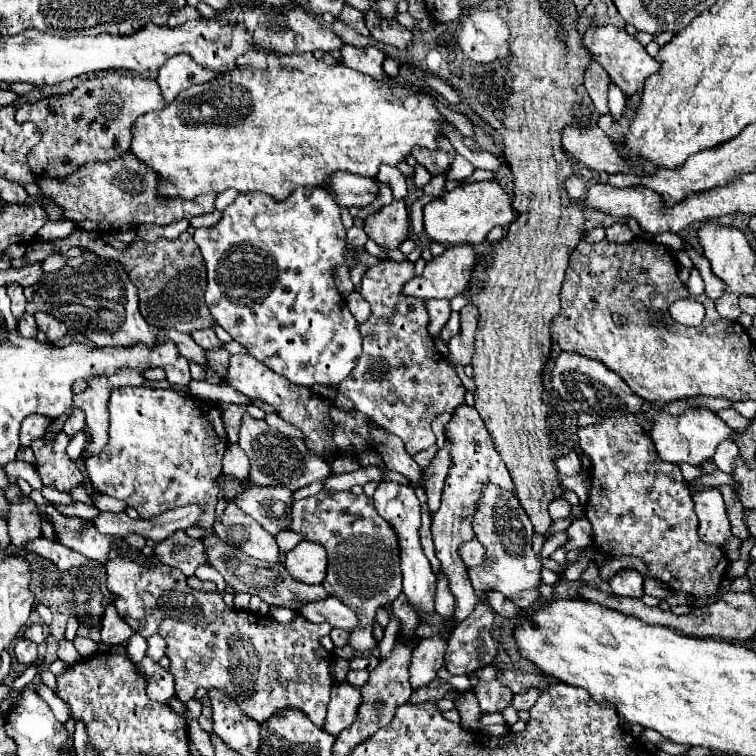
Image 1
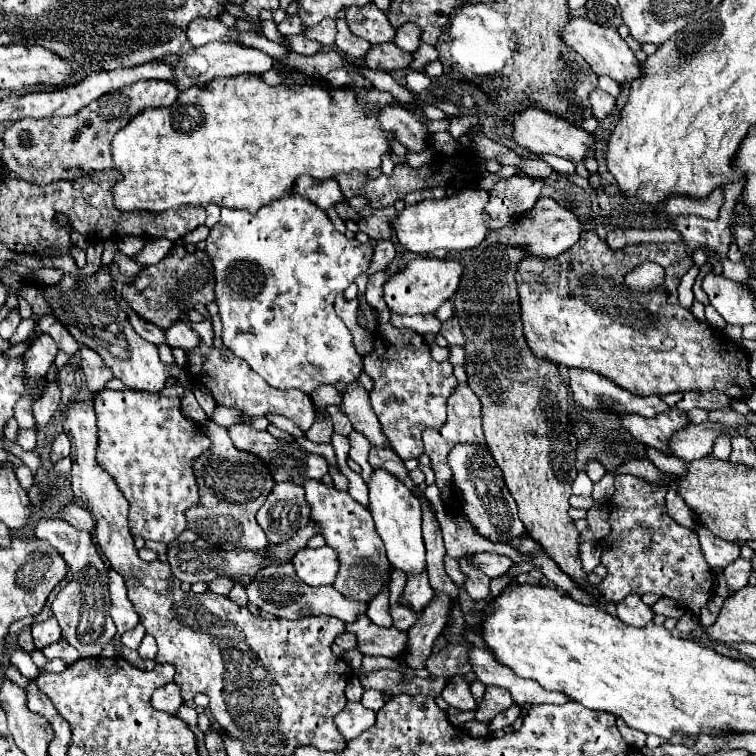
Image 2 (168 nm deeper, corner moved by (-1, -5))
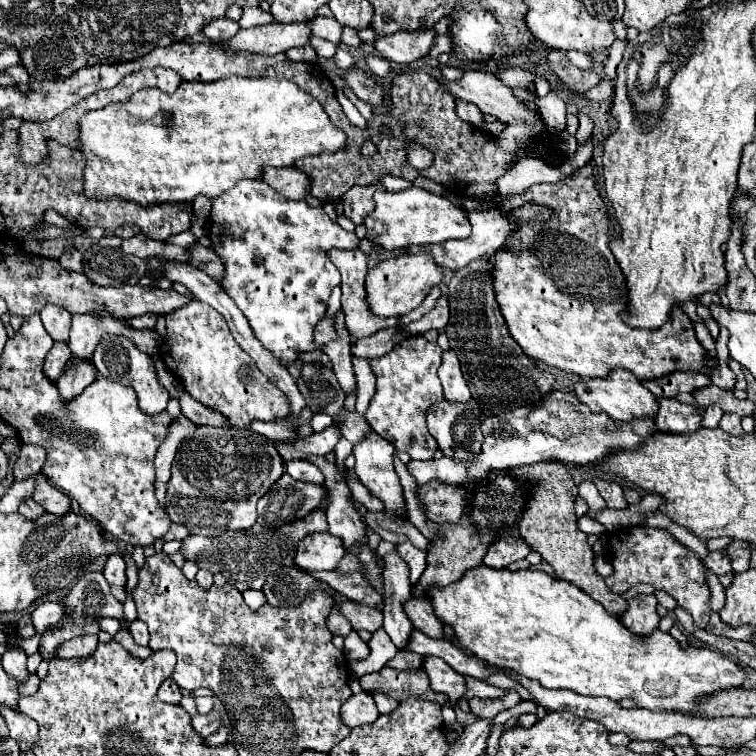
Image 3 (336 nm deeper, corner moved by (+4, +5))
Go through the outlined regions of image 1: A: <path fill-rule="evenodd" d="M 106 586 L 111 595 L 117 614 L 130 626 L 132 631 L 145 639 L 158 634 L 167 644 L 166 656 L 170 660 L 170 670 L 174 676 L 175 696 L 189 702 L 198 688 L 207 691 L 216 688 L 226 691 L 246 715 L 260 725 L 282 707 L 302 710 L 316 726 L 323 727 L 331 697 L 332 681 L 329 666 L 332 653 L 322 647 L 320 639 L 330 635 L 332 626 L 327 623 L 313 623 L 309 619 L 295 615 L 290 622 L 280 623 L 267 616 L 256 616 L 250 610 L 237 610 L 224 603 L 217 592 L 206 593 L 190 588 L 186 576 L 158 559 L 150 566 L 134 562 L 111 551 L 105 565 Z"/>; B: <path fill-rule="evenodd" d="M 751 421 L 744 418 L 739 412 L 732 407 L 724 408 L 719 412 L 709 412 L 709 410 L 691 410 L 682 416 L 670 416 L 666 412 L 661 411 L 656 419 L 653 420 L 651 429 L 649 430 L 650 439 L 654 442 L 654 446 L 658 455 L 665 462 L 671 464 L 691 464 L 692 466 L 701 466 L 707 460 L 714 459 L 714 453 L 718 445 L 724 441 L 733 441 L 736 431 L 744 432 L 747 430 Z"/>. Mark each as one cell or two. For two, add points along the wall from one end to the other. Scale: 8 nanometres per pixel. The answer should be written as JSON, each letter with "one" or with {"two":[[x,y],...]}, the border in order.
{"A":"one","B":{"two":[[715,414],[725,422],[735,432]]}}

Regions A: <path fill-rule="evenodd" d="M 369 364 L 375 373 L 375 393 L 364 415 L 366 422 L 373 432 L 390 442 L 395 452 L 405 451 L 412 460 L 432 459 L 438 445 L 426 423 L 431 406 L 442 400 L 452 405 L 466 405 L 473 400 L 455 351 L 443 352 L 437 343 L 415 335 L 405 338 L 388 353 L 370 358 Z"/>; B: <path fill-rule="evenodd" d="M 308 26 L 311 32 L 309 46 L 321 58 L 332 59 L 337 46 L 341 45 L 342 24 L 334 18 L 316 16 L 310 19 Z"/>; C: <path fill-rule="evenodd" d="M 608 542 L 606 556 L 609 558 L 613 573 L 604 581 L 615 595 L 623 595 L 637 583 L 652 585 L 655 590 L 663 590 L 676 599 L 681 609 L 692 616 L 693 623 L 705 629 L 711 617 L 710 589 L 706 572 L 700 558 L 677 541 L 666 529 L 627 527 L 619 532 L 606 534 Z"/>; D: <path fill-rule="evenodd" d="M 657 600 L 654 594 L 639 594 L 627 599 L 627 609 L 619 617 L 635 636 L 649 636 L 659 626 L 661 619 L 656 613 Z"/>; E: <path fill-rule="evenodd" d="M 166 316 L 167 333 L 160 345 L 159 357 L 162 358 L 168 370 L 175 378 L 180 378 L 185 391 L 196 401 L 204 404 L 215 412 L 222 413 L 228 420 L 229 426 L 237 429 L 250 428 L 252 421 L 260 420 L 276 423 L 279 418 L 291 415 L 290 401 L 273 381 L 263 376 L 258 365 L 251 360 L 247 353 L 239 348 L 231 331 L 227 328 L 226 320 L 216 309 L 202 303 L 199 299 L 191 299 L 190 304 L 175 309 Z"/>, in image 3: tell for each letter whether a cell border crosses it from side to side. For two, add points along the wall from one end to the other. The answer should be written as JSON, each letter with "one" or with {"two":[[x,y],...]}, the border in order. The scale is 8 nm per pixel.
{"A":{"two":[[443,352],[437,369],[437,377],[444,399]]},"B":{"two":[[311,34],[326,38],[337,45]]},"C":"one","D":"one","E":"one"}

